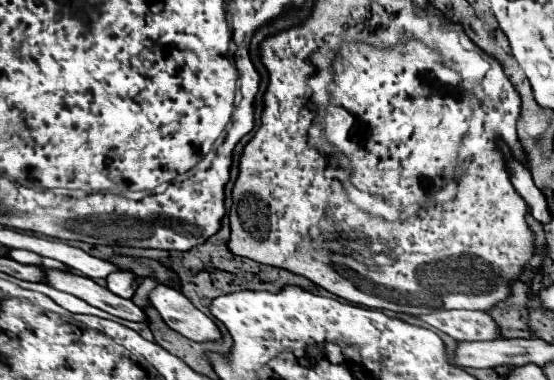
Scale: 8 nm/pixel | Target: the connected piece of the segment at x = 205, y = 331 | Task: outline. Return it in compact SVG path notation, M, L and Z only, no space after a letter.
M159 287L159 291L151 295L151 305L159 311L163 321L183 337L191 341L219 339L219 329L215 323L177 289Z

